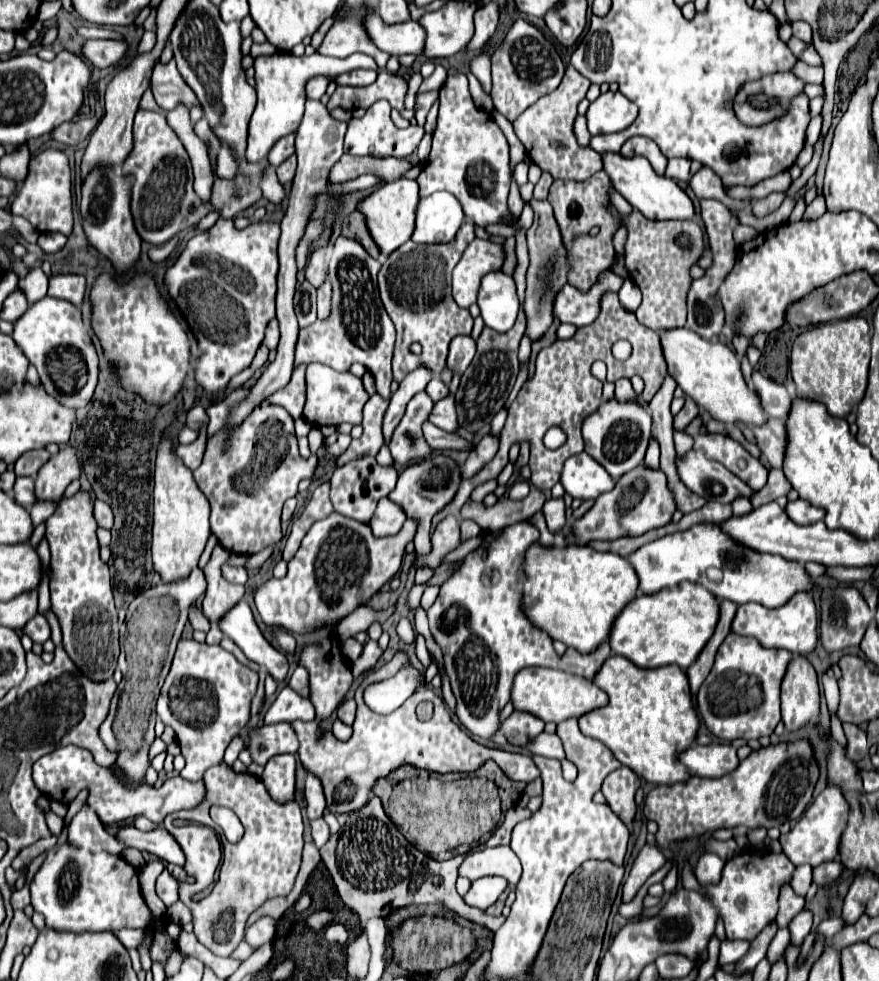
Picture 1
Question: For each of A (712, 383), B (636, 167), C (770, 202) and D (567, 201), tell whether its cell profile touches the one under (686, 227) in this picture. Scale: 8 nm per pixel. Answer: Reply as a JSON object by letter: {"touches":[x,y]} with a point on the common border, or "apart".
{"A":{"touches":[671,327]},"B":{"touches":[660,219]},"C":"apart","D":{"touches":[614,216]}}

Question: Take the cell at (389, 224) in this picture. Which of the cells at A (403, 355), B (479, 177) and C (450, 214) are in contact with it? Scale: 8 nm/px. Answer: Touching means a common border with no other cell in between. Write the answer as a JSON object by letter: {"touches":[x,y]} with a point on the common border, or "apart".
{"A":{"touches":[396,250]},"B":{"touches":[418,188]},"C":{"touches":[414,219]}}

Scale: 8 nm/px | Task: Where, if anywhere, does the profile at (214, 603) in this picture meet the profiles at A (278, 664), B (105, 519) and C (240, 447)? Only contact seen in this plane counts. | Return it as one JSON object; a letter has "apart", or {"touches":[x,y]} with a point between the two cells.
{"A":{"touches":[228,610]},"B":"apart","C":{"touches":[225,548]}}

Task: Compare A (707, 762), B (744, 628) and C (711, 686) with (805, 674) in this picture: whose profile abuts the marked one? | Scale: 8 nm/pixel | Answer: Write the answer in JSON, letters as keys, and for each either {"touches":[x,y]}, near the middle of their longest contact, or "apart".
{"A":"apart","B":{"touches":[800,654]},"C":{"touches":[780,687]}}

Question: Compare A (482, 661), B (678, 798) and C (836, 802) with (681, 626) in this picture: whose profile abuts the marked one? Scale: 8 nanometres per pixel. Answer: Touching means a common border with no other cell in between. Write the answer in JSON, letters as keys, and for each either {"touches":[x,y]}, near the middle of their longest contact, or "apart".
{"A":{"touches":[609,646]},"B":"apart","C":"apart"}

